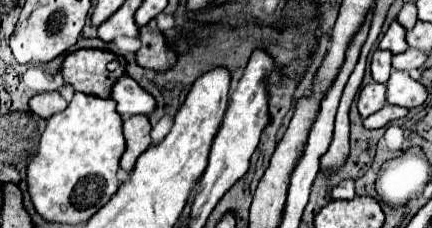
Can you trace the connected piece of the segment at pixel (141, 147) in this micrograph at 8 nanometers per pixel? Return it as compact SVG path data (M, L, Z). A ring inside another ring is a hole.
M136 115L136 117L128 117L122 123L122 133L126 139L126 151L122 155L120 167L124 171L130 171L136 163L136 159L150 147L150 121L144 115Z

